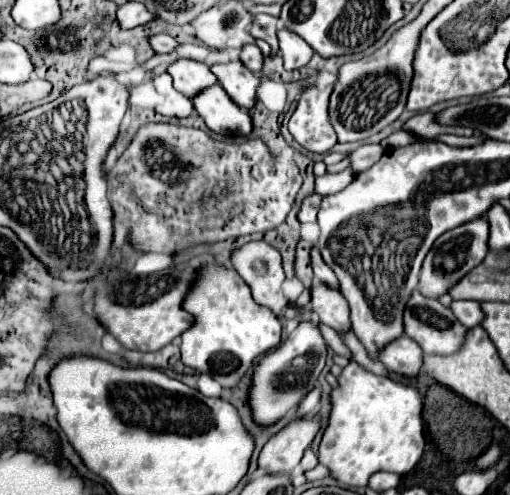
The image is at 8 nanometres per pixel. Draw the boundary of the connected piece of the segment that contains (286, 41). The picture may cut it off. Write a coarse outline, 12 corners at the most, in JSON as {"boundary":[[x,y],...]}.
{"boundary":[[280,28],[286,70],[302,68],[314,50],[298,34]]}

